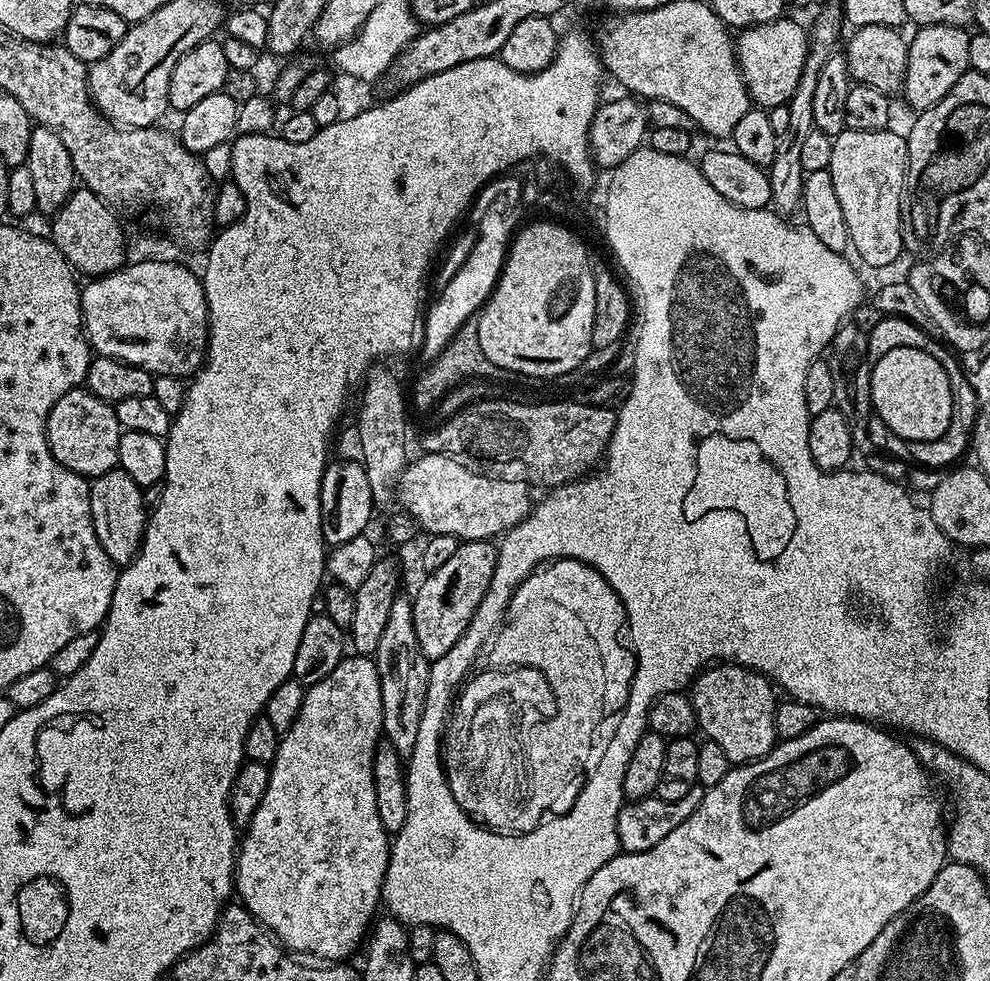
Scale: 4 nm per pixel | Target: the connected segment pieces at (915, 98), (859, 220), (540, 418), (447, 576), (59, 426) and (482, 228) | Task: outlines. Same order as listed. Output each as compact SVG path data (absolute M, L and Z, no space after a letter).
M925 24L915 29L916 33L908 40L908 61L906 62L906 74L902 97L910 107L916 108L917 113L924 112L930 106L934 106L946 94L950 94L950 86L962 78L962 74L969 71L968 59L970 58L969 33L958 26L946 26L945 24Z
M845 130L838 134L832 141L832 153L830 154L830 166L828 173L834 182L834 194L838 194L838 203L842 206L842 218L846 218L846 230L848 231L848 243L851 251L860 255L859 263L861 265L869 264L872 268L888 268L896 259L899 258L900 252L905 251L904 232L900 228L900 201L904 194L904 174L908 170L908 142L903 135L900 136L893 130L882 132L871 132L870 130Z
M476 400L456 412L445 424L437 426L421 438L425 453L442 454L454 458L466 470L499 480L523 480L529 486L551 490L569 480L575 480L601 463L608 451L608 443L614 434L616 412L610 408L594 406L576 400L552 400L549 404L523 404L520 400Z
M466 540L457 543L454 554L438 570L427 573L417 590L411 597L414 610L414 634L418 634L418 646L422 646L422 654L430 662L442 658L464 631L470 626L478 606L484 601L484 595L494 574L496 565L495 543L486 540Z
M84 386L62 394L48 415L48 445L54 458L62 462L62 466L85 478L101 476L119 465L118 442L121 431L115 407Z
M492 182L487 185L487 192L492 193L492 202L488 210L483 214L478 226L476 226L476 240L470 256L454 278L443 285L440 294L432 306L425 311L422 320L422 336L424 332L424 344L422 352L427 361L438 357L447 342L468 319L471 319L483 307L488 297L496 286L500 272L504 267L504 259L507 256L508 245L511 243L512 229L510 230L505 218L507 210L514 210L523 203L523 185L500 184Z

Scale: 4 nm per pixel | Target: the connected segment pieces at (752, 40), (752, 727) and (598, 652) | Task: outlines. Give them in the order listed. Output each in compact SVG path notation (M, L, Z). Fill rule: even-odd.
M781 18L739 29L734 43L736 60L740 63L740 73L753 105L767 110L787 104L798 88L798 78L802 78L802 66L806 66L809 29L796 20Z
M717 662L705 668L690 685L690 695L699 731L701 733L704 731L703 735L707 739L718 742L726 758L736 766L760 760L776 747L778 737L774 726L774 714L778 696L775 694L777 695L772 681L761 672L753 672L751 668L744 668L741 664L727 662Z
M563 559L551 561L537 568L535 572L531 572L531 574L514 589L506 605L503 621L498 628L498 633L500 632L500 634L493 644L491 641L490 647L486 652L486 660L488 656L489 662L498 669L496 672L484 672L481 676L473 675L471 679L463 685L458 699L452 705L450 719L446 725L446 735L442 741L444 773L448 779L450 794L454 794L454 802L458 802L458 806L461 810L473 817L477 824L485 828L490 828L493 832L503 832L505 834L533 832L533 830L537 828L539 824L543 824L545 820L566 814L566 810L570 810L574 806L574 798L578 798L584 781L588 778L590 765L594 760L592 747L596 744L596 731L598 731L608 719L609 723L613 717L622 711L626 698L628 697L628 691L632 685L632 675L636 669L636 658L630 651L629 645L622 639L622 633L625 631L625 628L624 607L618 598L618 594L610 586L610 582L606 582L606 578L602 578L602 574L598 574L598 570L594 570L589 564L583 564L581 560ZM515 667L533 668L542 673L556 699L556 712L545 724L541 724L534 732L526 730L526 728L522 728L522 730L512 730L512 732L510 732L510 726L512 726L514 718L522 712L518 706L512 708L512 706L508 706L508 704L502 704L502 702L506 700L506 692L508 692L506 670L511 670Z

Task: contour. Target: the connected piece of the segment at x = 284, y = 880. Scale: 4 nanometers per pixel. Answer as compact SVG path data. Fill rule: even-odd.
M348 654L338 662L338 666L334 666L334 670L330 670L330 674L326 674L326 678L322 678L322 682L307 685L302 700L302 710L298 710L298 718L294 718L294 726L290 726L290 730L281 735L278 754L268 769L266 794L262 797L262 806L254 810L254 818L248 823L238 844L234 892L239 903L248 909L251 916L258 923L263 924L293 954L303 954L320 962L347 961L348 955L359 944L361 947L365 943L373 927L374 917L377 915L376 907L379 909L382 904L384 875L388 869L390 847L390 833L382 826L382 818L378 818L378 802L374 802L374 750L382 739L383 731L382 686L375 659Z

